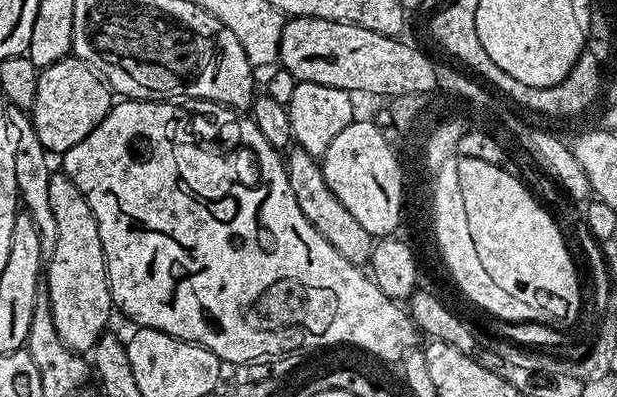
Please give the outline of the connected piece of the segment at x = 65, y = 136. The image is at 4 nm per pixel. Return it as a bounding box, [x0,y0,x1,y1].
[29,57,113,153]

